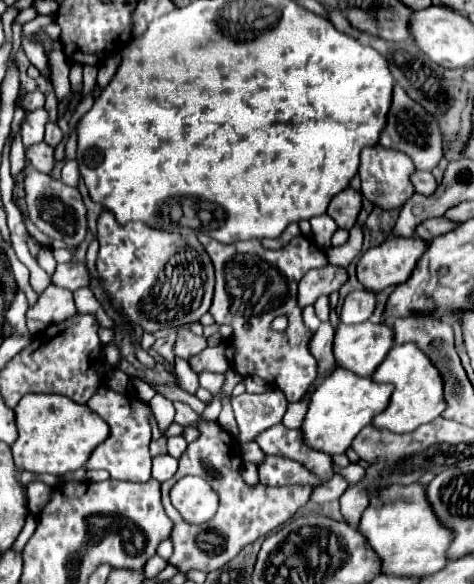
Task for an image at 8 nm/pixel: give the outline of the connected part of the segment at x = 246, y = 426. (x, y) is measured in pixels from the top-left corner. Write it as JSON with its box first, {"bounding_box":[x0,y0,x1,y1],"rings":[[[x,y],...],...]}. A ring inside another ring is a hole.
{"bounding_box":[231,388,287,442],"rings":[[[277,388],[263,394],[241,394],[231,398],[233,412],[239,424],[239,442],[253,442],[257,434],[279,424],[287,410],[287,400]]]}

